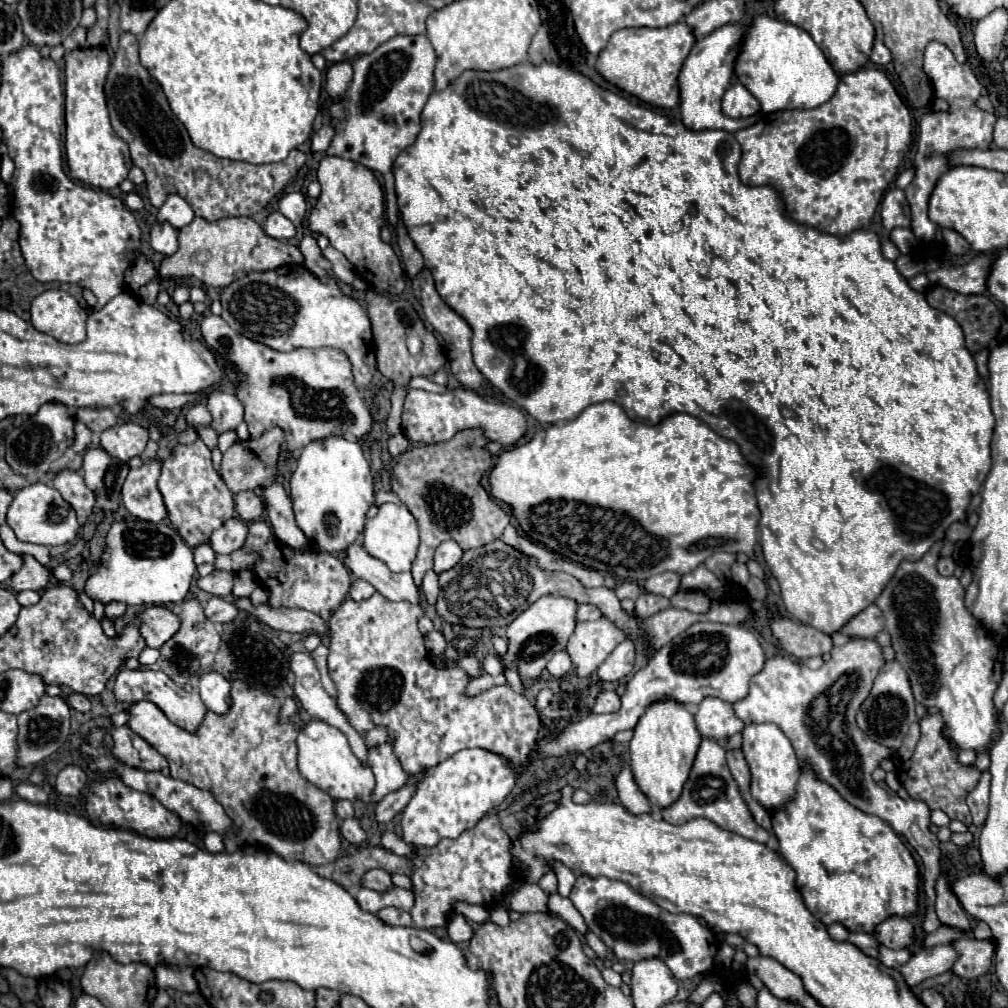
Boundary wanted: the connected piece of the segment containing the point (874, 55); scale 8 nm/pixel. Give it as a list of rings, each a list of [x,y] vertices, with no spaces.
[[[879,40],[873,42],[873,52],[871,52],[871,62],[875,64],[887,64],[891,60],[891,52],[887,50],[887,46]]]

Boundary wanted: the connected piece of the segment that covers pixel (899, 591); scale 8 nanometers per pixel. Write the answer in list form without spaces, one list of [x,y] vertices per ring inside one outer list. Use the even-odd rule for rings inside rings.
[[[941,542],[935,544],[921,560],[907,562],[903,560],[885,586],[881,596],[875,600],[875,606],[883,612],[885,632],[891,636],[891,648],[895,650],[895,660],[903,666],[909,676],[913,696],[917,704],[923,704],[927,710],[937,710],[943,718],[943,732],[951,744],[959,750],[975,750],[977,754],[989,752],[995,740],[1001,734],[999,712],[993,704],[997,684],[1003,674],[1003,650],[993,642],[989,632],[967,612],[963,604],[965,590],[955,576],[939,576],[935,564],[939,560]]]

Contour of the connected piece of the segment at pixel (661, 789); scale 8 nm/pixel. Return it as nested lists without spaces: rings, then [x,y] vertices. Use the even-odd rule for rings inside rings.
[[[673,700],[651,704],[635,726],[635,734],[629,744],[629,764],[639,790],[657,808],[667,808],[679,800],[683,784],[689,778],[701,736],[695,728],[691,712]]]

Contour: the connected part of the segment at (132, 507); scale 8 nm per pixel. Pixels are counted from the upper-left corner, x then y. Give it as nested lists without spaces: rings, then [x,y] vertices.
[[[151,460],[137,470],[129,470],[129,476],[121,490],[121,504],[135,516],[147,522],[161,522],[167,516],[163,496],[157,488],[161,474],[159,460]]]

